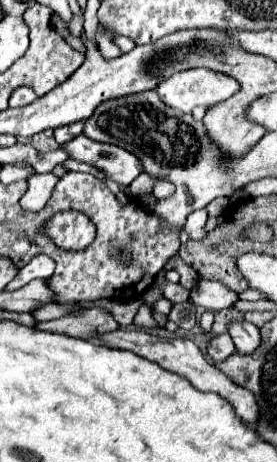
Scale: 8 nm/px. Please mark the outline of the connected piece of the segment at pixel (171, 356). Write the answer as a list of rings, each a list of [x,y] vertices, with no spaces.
[[[116,329],[116,331],[108,331],[108,333],[102,333],[98,337],[92,339],[94,343],[100,343],[100,345],[108,345],[108,347],[114,347],[114,349],[126,349],[126,351],[132,351],[144,359],[150,359],[154,363],[158,363],[160,367],[172,371],[172,373],[178,373],[182,377],[186,377],[198,391],[212,391],[216,395],[220,395],[222,399],[226,399],[232,407],[234,407],[234,413],[244,419],[244,423],[254,423],[256,417],[258,417],[258,407],[256,407],[256,399],[250,391],[242,389],[242,387],[236,387],[224,373],[220,373],[214,365],[210,365],[204,355],[200,353],[200,349],[190,341],[190,339],[182,339],[182,337],[174,337],[174,339],[160,339],[158,335],[150,335],[146,331],[126,331],[126,329]]]

